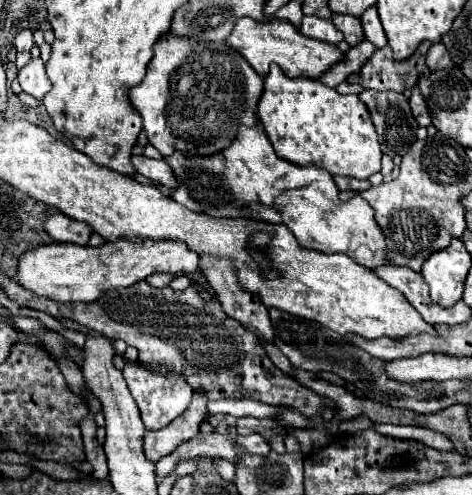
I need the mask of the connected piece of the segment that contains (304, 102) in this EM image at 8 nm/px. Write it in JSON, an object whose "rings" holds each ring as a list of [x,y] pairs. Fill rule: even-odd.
{"rings":[[[271,65],[263,87],[265,89],[257,103],[257,117],[269,141],[273,143],[275,153],[281,159],[287,159],[301,167],[315,165],[319,169],[327,169],[331,175],[345,175],[355,179],[367,179],[381,169],[381,149],[377,133],[373,129],[373,123],[369,121],[369,111],[365,109],[365,105],[361,105],[361,99],[357,95],[341,95],[333,87],[327,87],[317,79],[289,79],[277,65]]]}

